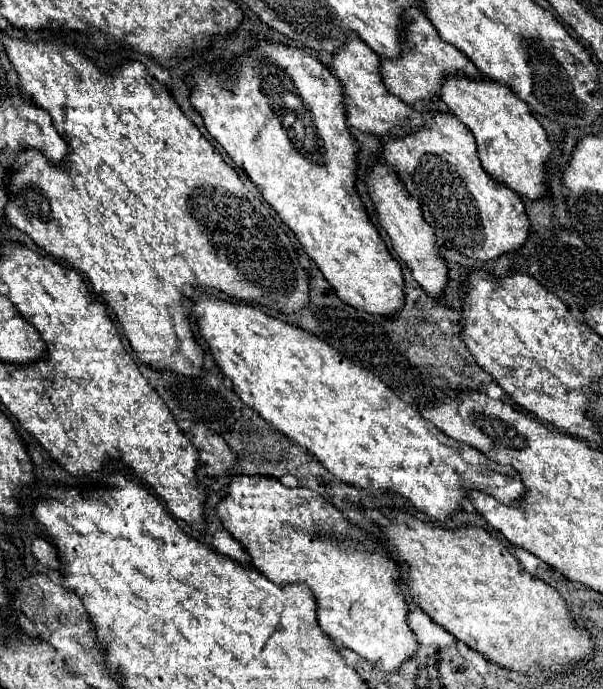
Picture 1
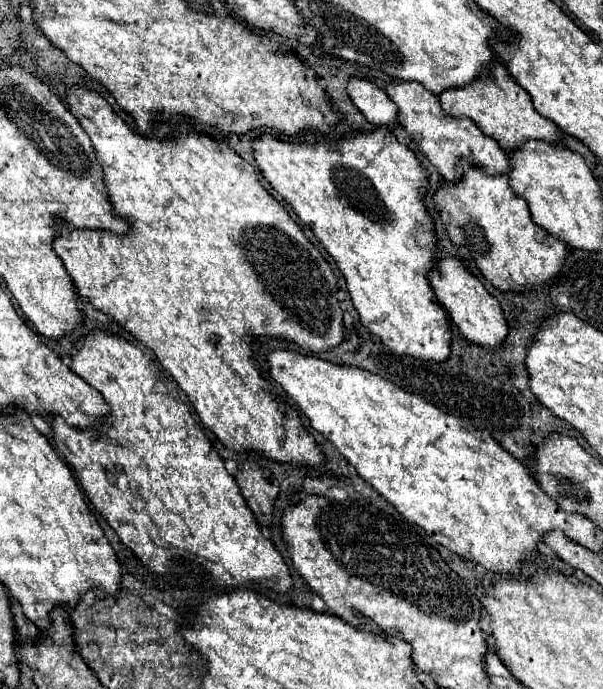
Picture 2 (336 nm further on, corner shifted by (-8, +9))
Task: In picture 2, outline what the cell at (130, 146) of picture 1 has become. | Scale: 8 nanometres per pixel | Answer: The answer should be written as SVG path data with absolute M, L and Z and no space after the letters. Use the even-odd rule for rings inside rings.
M71 88L67 94L67 108L71 114L79 120L81 128L89 134L97 160L105 170L105 184L111 196L111 204L117 210L119 216L123 216L131 230L125 236L111 234L111 232L83 232L83 230L71 230L69 234L59 236L53 242L55 252L63 260L69 276L73 278L79 294L91 302L93 308L101 310L103 314L111 316L117 324L121 324L135 340L151 348L159 360L159 364L175 378L179 388L189 396L195 412L203 420L203 424L219 438L219 442L235 452L257 452L259 456L279 462L279 464L303 464L303 466L317 466L323 464L327 458L317 446L315 438L305 430L301 422L287 422L285 412L279 410L279 402L273 398L269 390L265 390L265 378L259 372L259 364L251 350L251 340L269 336L269 338L283 338L289 342L295 342L297 346L305 348L307 352L325 352L335 346L339 346L345 340L345 326L343 326L343 310L337 300L337 278L329 266L329 262L321 256L321 252L305 238L299 224L293 222L293 218L287 214L287 210L261 186L257 180L255 168L245 162L237 152L233 152L227 144L219 144L209 136L189 132L189 126L181 126L179 134L171 140L157 140L157 138L143 138L135 134L113 110L111 106L97 94L83 88Z

